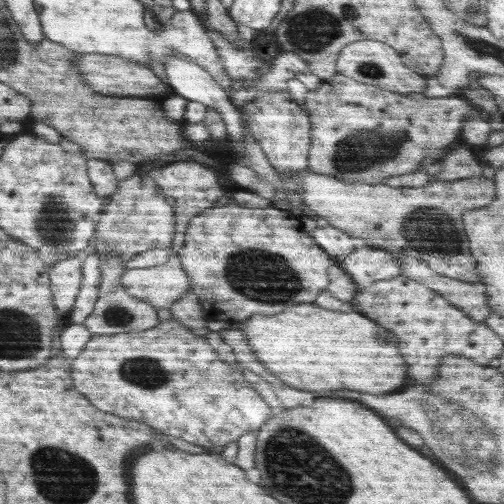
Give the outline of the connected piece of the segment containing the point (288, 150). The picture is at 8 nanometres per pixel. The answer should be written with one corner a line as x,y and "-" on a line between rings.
290,91
261,92
252,102
240,107
247,118
249,131
276,171
294,173
308,171
311,122
308,112
294,100

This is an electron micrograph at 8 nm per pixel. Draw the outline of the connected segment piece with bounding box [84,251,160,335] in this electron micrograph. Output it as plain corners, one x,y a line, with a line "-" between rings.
108,251
104,255
104,261
100,266
102,282
100,283
100,294
96,299
93,311
86,318
84,324
92,335
112,335
122,334
127,332
138,332
148,330
158,326
159,317
157,309
146,301
138,300
133,296
128,295
118,282
118,277
126,272
126,263
121,260
118,253

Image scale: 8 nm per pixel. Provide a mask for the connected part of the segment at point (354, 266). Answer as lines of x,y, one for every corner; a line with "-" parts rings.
356,244
350,256
336,257
337,266
352,276
358,290
368,289
374,282
392,280
402,275
404,265
386,249

